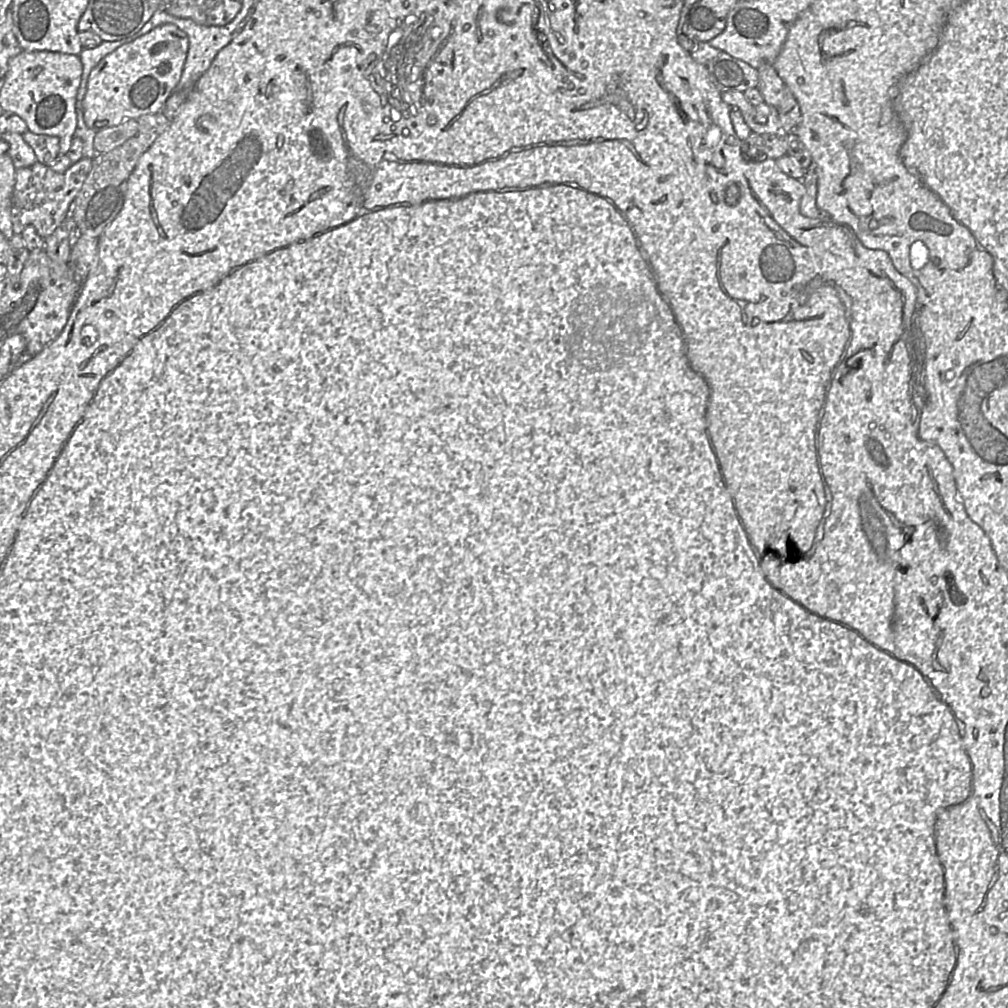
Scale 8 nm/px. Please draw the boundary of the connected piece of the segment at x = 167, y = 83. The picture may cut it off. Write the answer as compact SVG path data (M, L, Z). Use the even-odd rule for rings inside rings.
M163 24L105 56L91 70L82 101L83 119L87 127L98 132L125 120L137 120L143 115L161 112L181 78L188 48L188 36L183 30L173 24Z

